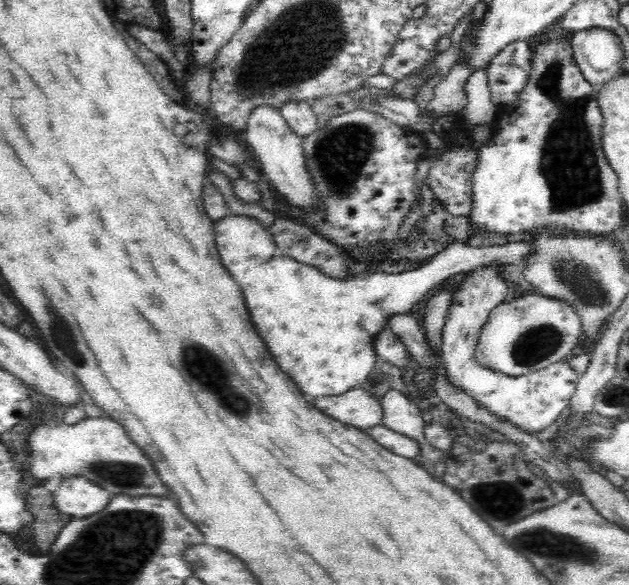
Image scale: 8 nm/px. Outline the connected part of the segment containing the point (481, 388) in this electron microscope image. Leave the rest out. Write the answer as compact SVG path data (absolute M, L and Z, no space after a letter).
M483 265L469 271L467 278L458 286L447 318L442 328L443 365L447 369L447 379L463 389L467 395L497 414L521 427L535 433L551 426L559 415L569 406L578 383L579 374L571 368L567 360L559 361L523 376L507 376L502 372L491 371L481 366L476 359L476 346L491 311L505 302L507 281L503 278L499 265Z

